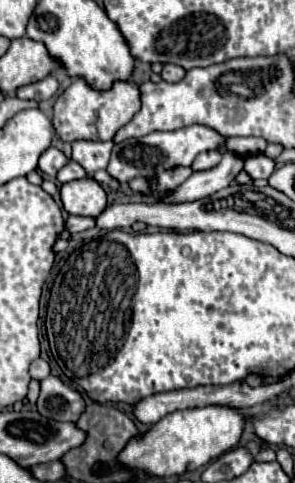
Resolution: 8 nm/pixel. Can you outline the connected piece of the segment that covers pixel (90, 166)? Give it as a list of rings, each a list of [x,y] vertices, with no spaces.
[[[74,141],[72,143],[72,161],[80,163],[88,175],[94,175],[98,169],[106,169],[114,141]]]

